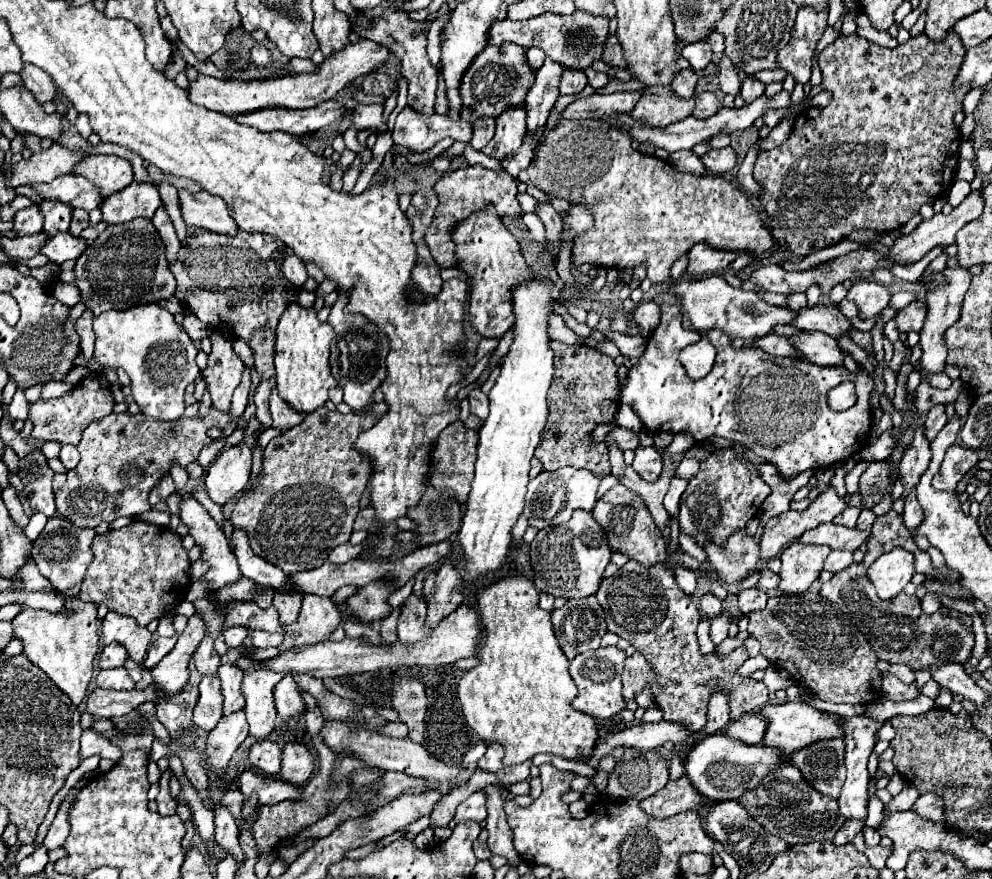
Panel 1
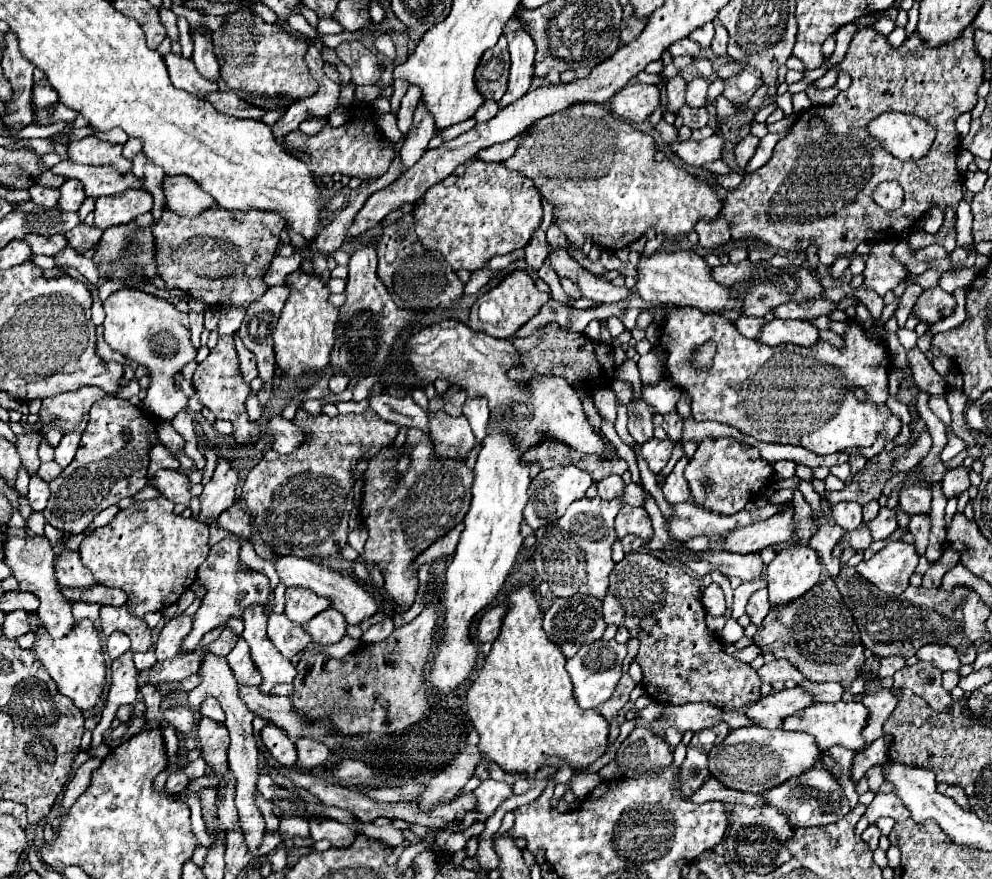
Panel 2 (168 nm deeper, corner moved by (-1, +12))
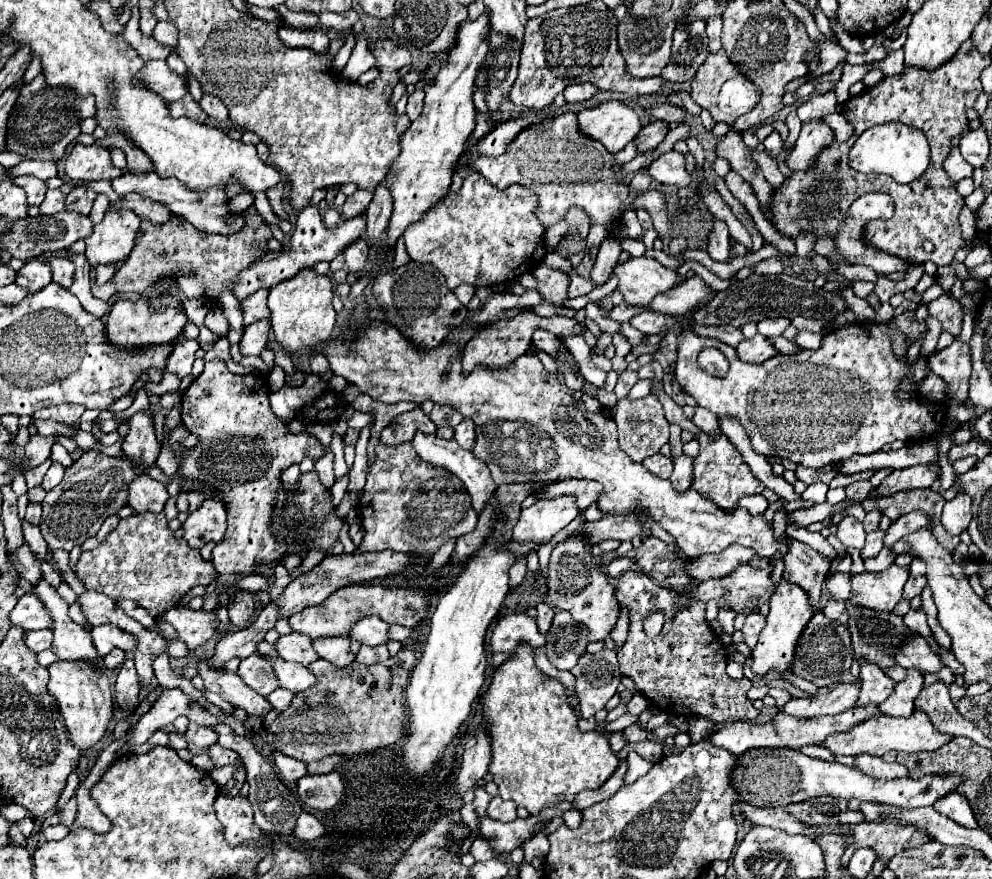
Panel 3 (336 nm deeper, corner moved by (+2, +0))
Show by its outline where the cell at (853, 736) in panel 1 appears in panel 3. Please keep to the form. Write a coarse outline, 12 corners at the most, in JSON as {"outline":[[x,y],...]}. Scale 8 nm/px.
{"outline":[[909,670],[879,712],[911,714],[923,688],[923,674]]}

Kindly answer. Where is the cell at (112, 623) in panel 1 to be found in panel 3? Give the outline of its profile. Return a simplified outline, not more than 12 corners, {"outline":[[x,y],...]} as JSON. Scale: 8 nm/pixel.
{"outline":[[115,624],[93,626],[91,638],[99,656],[113,648],[135,652],[135,636]]}

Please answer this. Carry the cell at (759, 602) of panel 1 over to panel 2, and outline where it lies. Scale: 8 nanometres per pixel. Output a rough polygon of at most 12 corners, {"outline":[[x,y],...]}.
{"outline":[[758,590],[750,596],[746,616],[760,626],[770,610],[768,592]]}

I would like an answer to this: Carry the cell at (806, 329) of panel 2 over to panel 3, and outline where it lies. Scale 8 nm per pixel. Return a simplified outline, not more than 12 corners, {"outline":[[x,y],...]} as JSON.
{"outline":[[757,334],[737,346],[737,356],[751,364],[765,362],[779,350]]}

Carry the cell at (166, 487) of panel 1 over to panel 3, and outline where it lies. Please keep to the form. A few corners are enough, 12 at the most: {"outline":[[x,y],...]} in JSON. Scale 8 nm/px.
{"outline":[[151,412],[129,418],[123,452],[141,470],[155,466],[161,444]]}

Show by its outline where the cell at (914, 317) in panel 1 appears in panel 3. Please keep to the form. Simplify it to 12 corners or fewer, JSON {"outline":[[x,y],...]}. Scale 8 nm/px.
{"outline":[[939,296],[927,304],[945,332],[961,332],[963,310],[959,300]]}

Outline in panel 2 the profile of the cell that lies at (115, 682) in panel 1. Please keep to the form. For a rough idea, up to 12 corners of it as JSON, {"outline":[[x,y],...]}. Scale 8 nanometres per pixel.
{"outline":[[128,650],[112,662],[112,686],[92,752],[112,726],[116,710],[138,698],[138,670]]}

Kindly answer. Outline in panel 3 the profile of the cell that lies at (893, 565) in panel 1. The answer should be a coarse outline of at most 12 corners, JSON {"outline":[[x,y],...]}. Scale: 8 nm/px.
{"outline":[[909,568],[851,576],[851,602],[893,610]]}

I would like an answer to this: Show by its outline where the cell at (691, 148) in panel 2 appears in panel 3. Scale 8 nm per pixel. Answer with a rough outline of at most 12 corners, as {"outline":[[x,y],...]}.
{"outline":[[665,152],[651,166],[655,182],[687,188],[685,154]]}

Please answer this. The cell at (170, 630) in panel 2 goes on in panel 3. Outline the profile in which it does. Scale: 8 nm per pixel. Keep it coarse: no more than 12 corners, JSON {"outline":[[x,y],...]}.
{"outline":[[171,608],[159,620],[195,652],[213,636],[219,620],[203,610]]}

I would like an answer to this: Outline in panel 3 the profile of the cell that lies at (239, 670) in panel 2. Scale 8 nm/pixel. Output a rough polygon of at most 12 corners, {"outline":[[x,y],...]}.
{"outline":[[243,658],[237,676],[261,696],[277,688],[271,662]]}

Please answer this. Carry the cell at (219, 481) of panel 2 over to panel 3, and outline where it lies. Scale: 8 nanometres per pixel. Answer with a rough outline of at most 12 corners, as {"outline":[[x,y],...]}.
{"outline":[[207,498],[183,522],[191,548],[223,540],[227,508]]}

